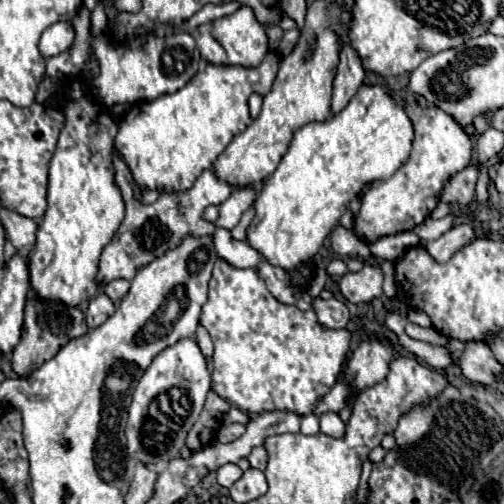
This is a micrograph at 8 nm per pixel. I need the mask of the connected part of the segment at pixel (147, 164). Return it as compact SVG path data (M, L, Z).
M268 52L266 58L264 58L264 62L262 62L258 68L214 66L214 64L208 64L208 66L206 66L202 72L198 72L182 90L178 90L178 92L174 92L174 94L164 94L164 96L160 96L158 100L152 100L152 102L136 102L136 104L132 104L130 110L122 116L122 120L120 120L120 124L118 124L116 148L118 148L118 152L122 154L124 162L130 166L130 172L132 172L132 178L134 178L136 186L138 186L140 190L160 190L160 192L186 192L186 190L190 190L192 184L196 182L196 178L198 178L206 168L210 168L210 166L216 162L216 158L226 150L226 146L230 144L230 140L232 140L238 132L244 132L244 130L246 130L248 122L252 120L250 114L248 114L248 98L250 98L252 92L258 92L258 94L262 94L262 96L270 92L272 82L274 82L274 76L276 76L276 72L278 72L278 62L280 62L278 54L276 54L276 52Z

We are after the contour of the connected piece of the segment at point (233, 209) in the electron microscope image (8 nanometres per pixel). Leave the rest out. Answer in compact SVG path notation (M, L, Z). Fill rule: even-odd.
M244 186L244 188L232 188L232 194L228 200L224 200L220 204L220 216L218 220L214 222L218 228L226 228L226 230L232 230L242 214L252 208L254 200L256 200L258 192L252 188L252 186Z

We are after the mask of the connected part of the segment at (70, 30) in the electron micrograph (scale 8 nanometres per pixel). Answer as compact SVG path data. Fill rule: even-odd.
M56 22L50 28L46 28L46 32L42 34L40 52L46 58L56 56L60 52L66 52L68 48L72 48L74 38L76 38L76 32L70 22Z

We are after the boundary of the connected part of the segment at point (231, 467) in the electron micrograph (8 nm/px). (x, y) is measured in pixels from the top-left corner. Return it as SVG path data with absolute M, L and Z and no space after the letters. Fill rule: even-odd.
M224 464L218 468L218 484L224 488L230 488L236 480L242 478L242 470L236 464Z

